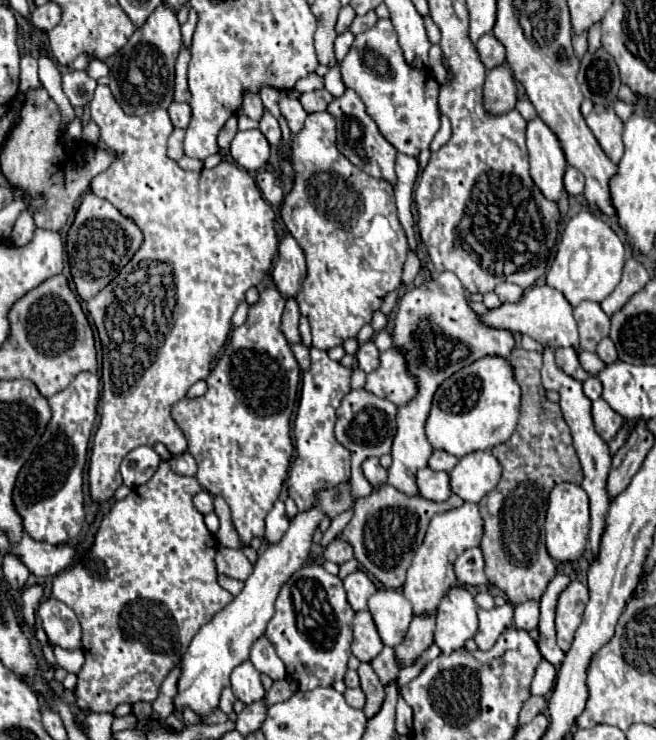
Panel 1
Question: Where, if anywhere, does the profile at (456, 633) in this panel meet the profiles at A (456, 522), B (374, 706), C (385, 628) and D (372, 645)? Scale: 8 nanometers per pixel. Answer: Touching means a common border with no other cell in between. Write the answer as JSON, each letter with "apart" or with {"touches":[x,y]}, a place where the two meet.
{"A":{"touches":[443,594]},"B":"apart","C":"apart","D":"apart"}

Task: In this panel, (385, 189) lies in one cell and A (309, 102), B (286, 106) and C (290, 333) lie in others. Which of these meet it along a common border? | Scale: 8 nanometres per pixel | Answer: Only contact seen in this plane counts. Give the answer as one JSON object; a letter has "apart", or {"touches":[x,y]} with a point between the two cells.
{"A":{"touches":[317,111]},"B":{"touches":[302,126]},"C":{"touches":[298,306]}}

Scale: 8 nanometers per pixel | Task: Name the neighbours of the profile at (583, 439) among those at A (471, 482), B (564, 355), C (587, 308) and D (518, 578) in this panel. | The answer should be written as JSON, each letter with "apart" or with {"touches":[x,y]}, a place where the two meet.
{"A":"apart","B":{"touches":[563,370]},"C":"apart","D":{"touches":[572,442]}}

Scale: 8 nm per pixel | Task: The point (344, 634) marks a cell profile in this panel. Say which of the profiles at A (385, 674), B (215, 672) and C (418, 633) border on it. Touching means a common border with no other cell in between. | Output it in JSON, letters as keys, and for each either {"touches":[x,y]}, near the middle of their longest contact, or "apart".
{"A":"apart","B":{"touches":[279,593]},"C":"apart"}

